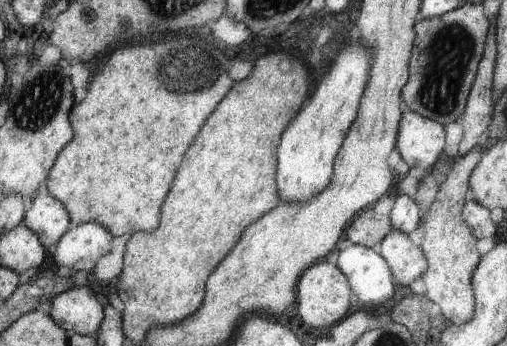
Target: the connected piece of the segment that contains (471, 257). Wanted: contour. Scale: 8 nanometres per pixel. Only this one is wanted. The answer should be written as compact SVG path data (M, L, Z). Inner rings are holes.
M485 140L476 145L467 155L459 157L454 161L450 172L440 185L440 191L436 193L434 203L430 205L430 211L423 220L420 233L418 234L425 250L426 258L429 261L429 268L422 275L426 284L424 298L436 303L446 319L452 324L462 325L466 321L473 319L476 313L476 295L473 293L472 278L473 273L480 264L480 253L474 247L476 239L470 231L468 223L465 221L464 210L468 200L468 177L471 177L474 169L481 162L489 140Z

